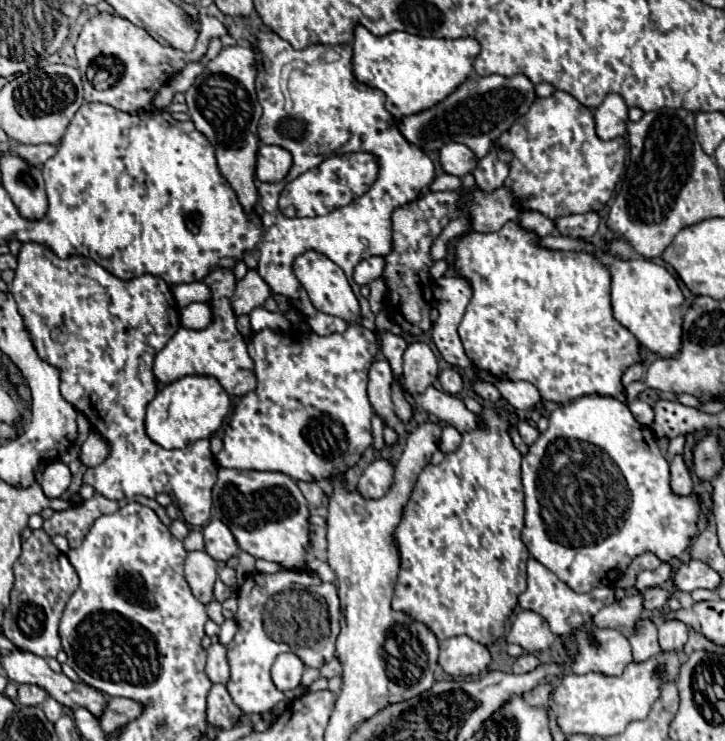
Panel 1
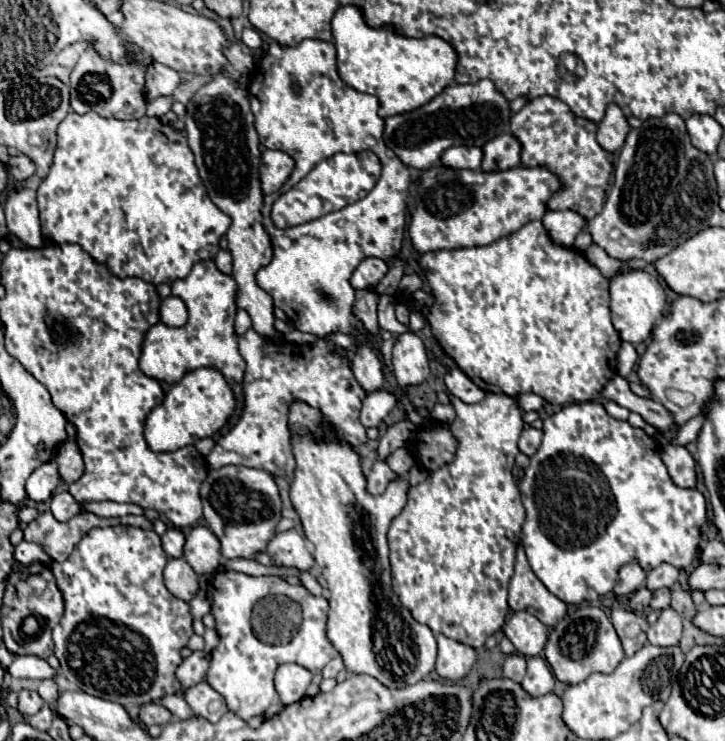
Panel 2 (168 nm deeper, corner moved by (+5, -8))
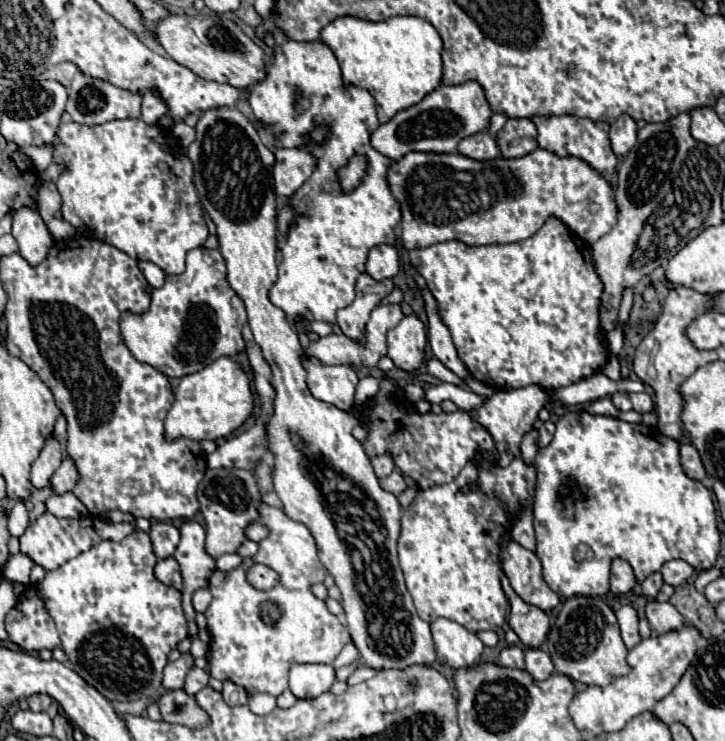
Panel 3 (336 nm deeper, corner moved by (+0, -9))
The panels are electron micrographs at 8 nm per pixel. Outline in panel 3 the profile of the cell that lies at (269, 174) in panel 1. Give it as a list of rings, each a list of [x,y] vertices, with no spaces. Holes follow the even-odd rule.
[[[278,148],[276,150],[276,164],[274,164],[274,188],[278,196],[290,198],[314,172],[316,156],[308,148]]]

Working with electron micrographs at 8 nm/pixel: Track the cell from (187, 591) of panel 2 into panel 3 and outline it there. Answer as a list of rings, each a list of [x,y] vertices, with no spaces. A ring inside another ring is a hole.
[[[174,558],[158,560],[154,574],[156,574],[156,578],[158,578],[160,582],[164,582],[166,586],[172,586],[172,588],[176,588],[176,590],[182,590],[180,568],[178,568],[178,562],[176,562]]]

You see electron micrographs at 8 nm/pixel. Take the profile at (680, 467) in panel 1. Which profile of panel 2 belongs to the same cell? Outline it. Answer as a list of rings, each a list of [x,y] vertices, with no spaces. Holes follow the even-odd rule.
[[[667,445],[661,451],[661,459],[667,465],[669,477],[675,481],[675,485],[679,485],[683,489],[695,487],[695,461],[685,447]]]

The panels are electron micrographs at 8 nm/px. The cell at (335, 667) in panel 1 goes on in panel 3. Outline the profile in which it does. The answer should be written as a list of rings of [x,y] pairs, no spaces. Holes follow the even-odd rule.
[[[352,642],[348,644],[348,646],[344,646],[344,650],[338,654],[338,658],[334,660],[334,668],[340,668],[340,666],[346,666],[346,664],[352,664],[352,662],[356,662],[356,658],[358,658],[358,650],[356,650],[356,646],[352,646]]]

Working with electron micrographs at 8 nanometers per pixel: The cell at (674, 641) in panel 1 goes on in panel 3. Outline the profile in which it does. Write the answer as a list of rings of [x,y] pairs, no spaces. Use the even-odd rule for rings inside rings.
[[[650,600],[646,604],[646,618],[652,628],[652,636],[660,636],[660,634],[666,634],[670,630],[678,630],[684,626],[684,618],[670,602]]]

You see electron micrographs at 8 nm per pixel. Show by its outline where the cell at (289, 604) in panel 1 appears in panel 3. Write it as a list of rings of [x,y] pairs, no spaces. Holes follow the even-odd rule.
[[[260,502],[260,514],[258,520],[266,530],[268,536],[258,542],[258,552],[252,558],[244,558],[244,562],[230,570],[214,570],[210,576],[210,592],[212,592],[212,604],[204,612],[210,632],[210,674],[218,680],[232,680],[238,686],[244,686],[248,694],[268,692],[272,696],[280,696],[288,686],[288,670],[296,662],[316,662],[316,664],[332,664],[334,658],[340,654],[340,650],[352,640],[348,634],[348,628],[328,612],[324,600],[318,600],[312,594],[312,584],[322,582],[326,572],[318,560],[316,542],[310,534],[310,530],[292,518],[288,518],[280,508],[272,508],[264,502]],[[254,562],[266,564],[272,570],[280,574],[280,584],[274,586],[268,592],[260,592],[254,586],[246,582],[246,568]]]

